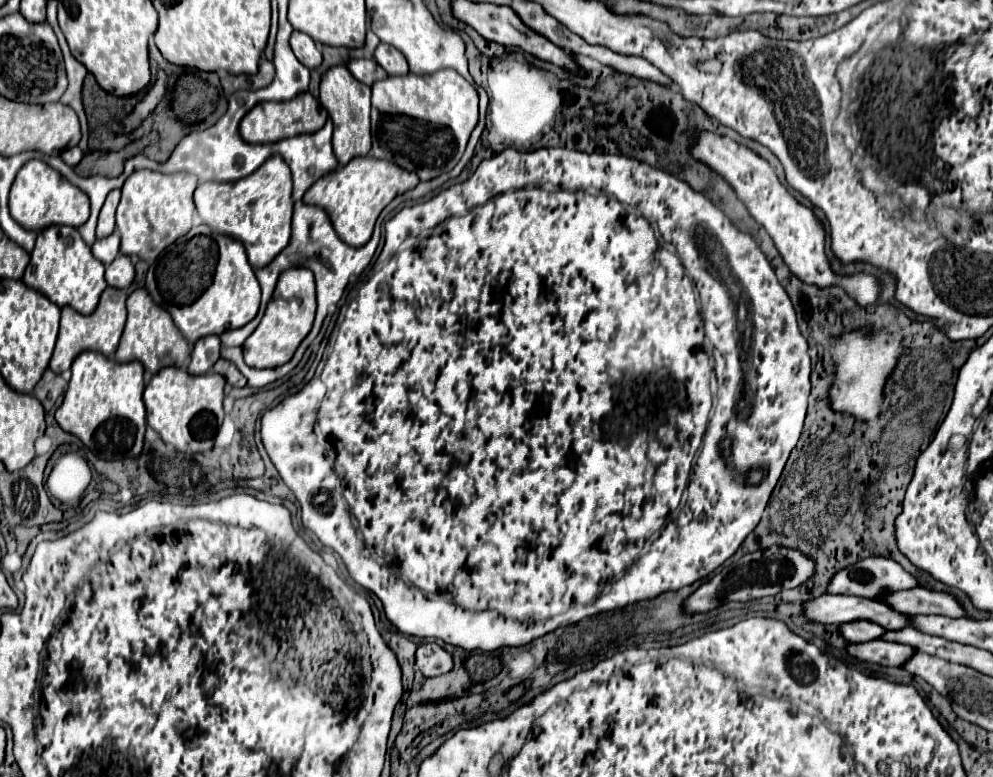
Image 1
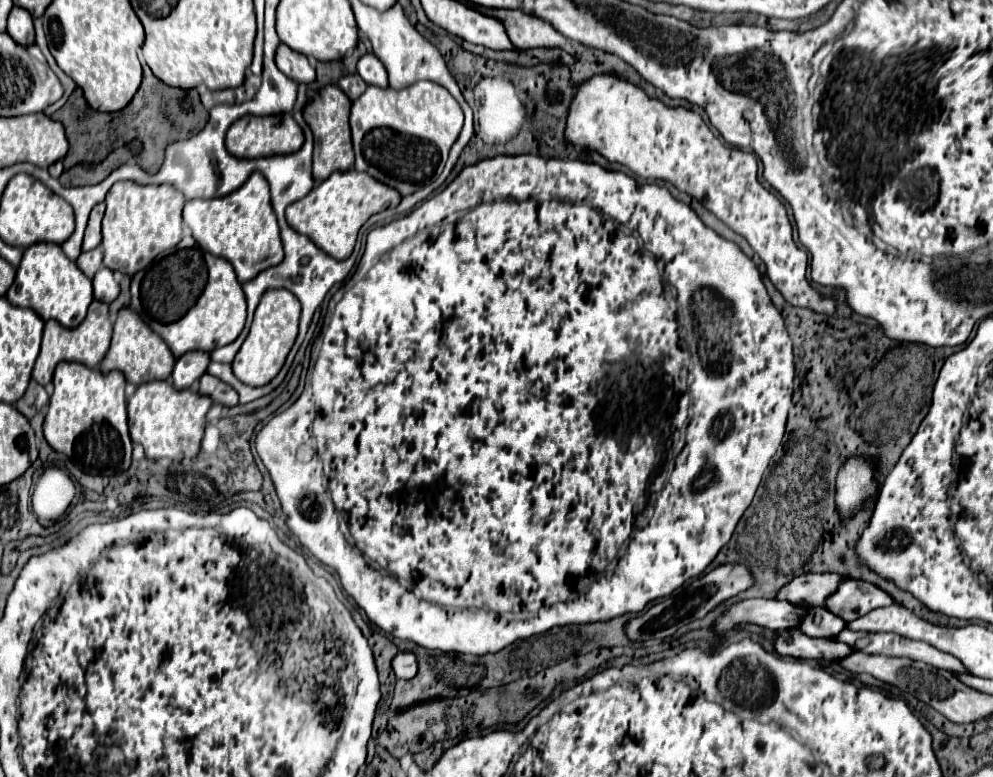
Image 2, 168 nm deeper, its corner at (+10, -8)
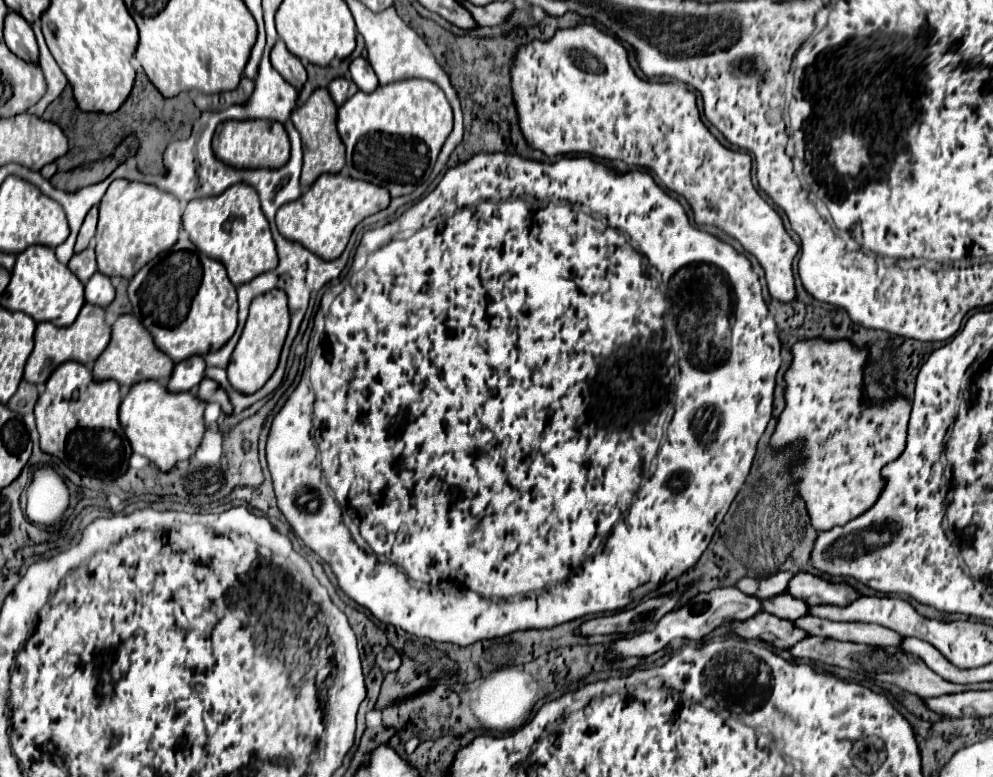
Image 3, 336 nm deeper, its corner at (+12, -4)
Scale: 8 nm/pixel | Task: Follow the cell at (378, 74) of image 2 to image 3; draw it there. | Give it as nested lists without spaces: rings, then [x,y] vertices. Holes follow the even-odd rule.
[[[354,58],[350,64],[350,76],[356,82],[356,86],[364,92],[374,92],[378,88],[378,80],[376,74],[372,70],[372,66],[368,64],[366,58]]]

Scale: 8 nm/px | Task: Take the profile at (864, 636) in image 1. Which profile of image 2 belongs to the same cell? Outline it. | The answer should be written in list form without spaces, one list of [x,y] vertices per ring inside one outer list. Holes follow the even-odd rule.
[[[818,606],[818,608],[808,608],[806,614],[802,616],[798,628],[806,634],[806,636],[814,636],[814,638],[834,638],[840,630],[844,630],[844,620],[834,616],[832,612],[826,612],[826,608]]]

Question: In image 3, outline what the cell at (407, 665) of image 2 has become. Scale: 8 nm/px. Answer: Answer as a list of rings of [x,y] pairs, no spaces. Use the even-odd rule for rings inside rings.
[[[388,646],[388,648],[384,648],[384,652],[380,652],[376,656],[376,662],[378,662],[378,666],[382,668],[384,674],[396,672],[396,668],[400,668],[400,654],[398,654],[396,648]]]

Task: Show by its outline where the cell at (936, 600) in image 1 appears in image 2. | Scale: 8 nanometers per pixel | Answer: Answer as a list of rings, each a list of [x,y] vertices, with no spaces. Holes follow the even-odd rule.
[[[840,580],[836,592],[824,600],[824,606],[846,622],[890,604],[894,604],[894,600],[884,590],[862,580]]]

